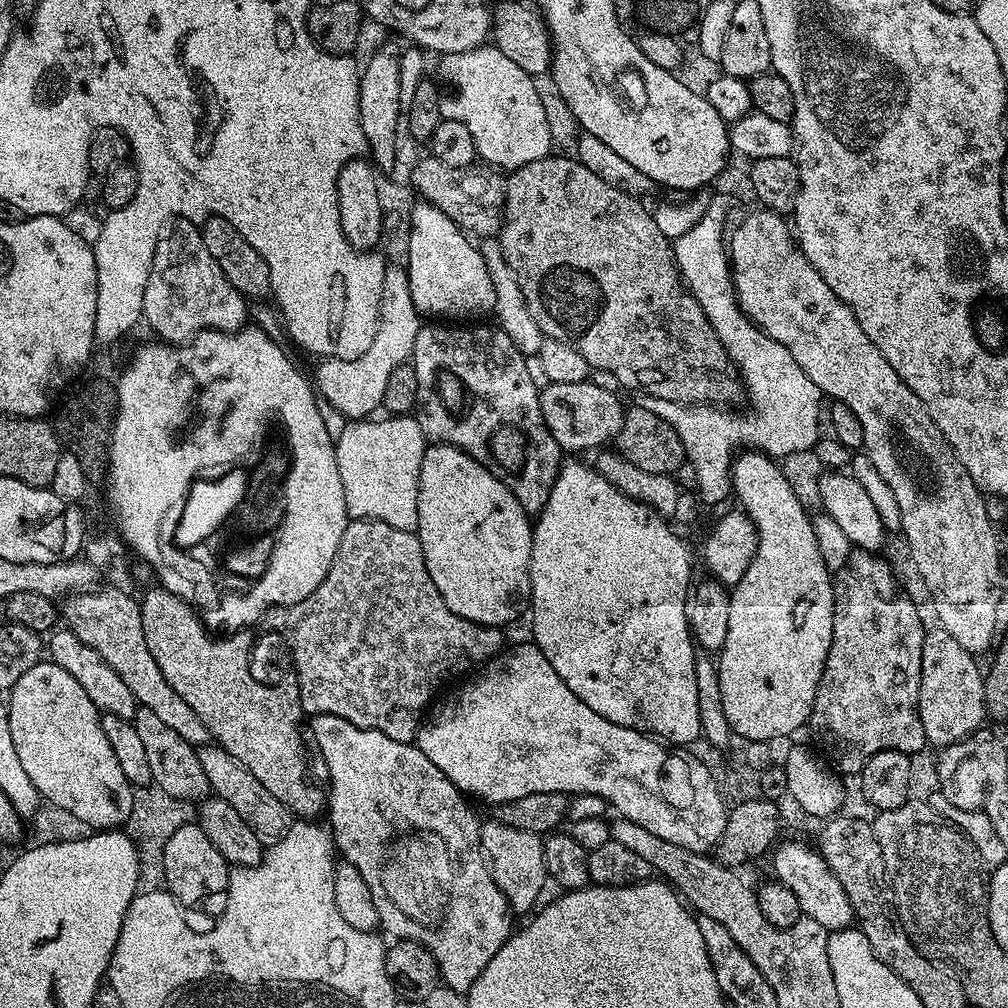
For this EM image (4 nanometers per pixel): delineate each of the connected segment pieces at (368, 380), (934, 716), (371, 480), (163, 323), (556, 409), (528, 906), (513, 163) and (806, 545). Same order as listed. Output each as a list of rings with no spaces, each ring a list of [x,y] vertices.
[[[389,267],[383,276],[382,298],[379,304],[378,331],[373,332],[369,350],[361,352],[355,360],[321,361],[316,370],[314,384],[319,395],[342,414],[362,418],[383,405],[387,379],[401,365],[411,359],[414,342],[422,320],[410,297],[407,271]]]
[[[933,628],[933,632],[932,629],[925,631],[922,642],[920,717],[925,741],[942,749],[981,731],[980,723],[986,720],[985,673],[976,665],[977,657],[962,650],[960,643],[950,638],[945,628]]]
[[[415,426],[409,428],[344,428],[335,437],[336,441],[336,457],[338,458],[338,474],[342,477],[342,494],[346,498],[346,506],[348,507],[348,515],[353,520],[377,520],[384,522],[386,526],[394,526],[398,530],[406,530],[407,532],[415,532],[418,526],[418,478],[422,470],[422,458],[426,441],[422,430]]]
[[[168,218],[156,234],[154,258],[148,266],[146,290],[142,297],[142,320],[166,344],[181,345],[199,332],[236,332],[245,327],[248,308],[245,297],[222,274],[214,262],[200,228],[191,220]]]
[[[586,379],[582,382],[545,383],[540,388],[540,409],[542,410],[542,418],[546,422],[546,430],[550,430],[554,442],[558,442],[558,446],[565,453],[580,454],[576,452],[584,452],[587,448],[599,449],[601,446],[607,445],[604,444],[607,440],[609,443],[615,438],[624,425],[625,405],[620,405],[619,398],[610,389],[592,383],[591,379]]]
[[[489,818],[480,825],[480,849],[498,890],[502,890],[513,913],[531,913],[538,902],[538,889],[548,877],[544,840],[526,830],[514,830],[514,826],[506,826],[500,820]]]
[[[483,46],[466,50],[464,53],[450,53],[440,60],[440,72],[453,84],[452,97],[442,104],[442,116],[445,120],[462,122],[470,130],[470,138],[476,147],[477,157],[488,164],[497,164],[500,168],[515,170],[530,162],[538,162],[553,151],[550,126],[546,120],[546,111],[538,100],[538,90],[534,88],[533,77],[517,66],[511,58],[506,58],[502,50],[495,46]]]
[[[755,450],[741,451],[732,461],[730,488],[734,496],[740,499],[739,507],[752,519],[752,524],[756,528],[758,544],[756,546],[756,556],[750,562],[746,574],[742,574],[742,578],[730,592],[730,627],[726,630],[726,642],[718,653],[718,682],[722,686],[722,706],[726,709],[726,722],[730,722],[733,733],[739,739],[741,736],[741,741],[767,740],[776,742],[779,736],[796,732],[800,727],[803,729],[808,723],[809,714],[812,713],[814,698],[822,678],[822,670],[826,666],[826,654],[830,650],[830,642],[832,641],[832,619],[834,618],[833,577],[822,558],[820,543],[812,525],[813,517],[808,516],[809,509],[795,497],[794,490],[791,489],[790,483],[783,476],[781,465],[773,457],[766,455],[765,452]]]

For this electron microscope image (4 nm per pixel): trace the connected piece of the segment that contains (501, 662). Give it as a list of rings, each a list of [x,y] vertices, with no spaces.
[[[527,643],[520,644],[517,648],[509,647],[501,652],[495,660],[488,661],[475,675],[468,678],[473,678],[473,680],[465,679],[463,681],[465,684],[445,702],[444,709],[440,713],[432,711],[427,713],[414,741],[416,747],[422,750],[422,754],[426,754],[426,758],[430,758],[430,762],[434,762],[434,766],[438,766],[438,770],[442,770],[442,774],[446,774],[446,778],[450,778],[450,782],[455,788],[460,789],[469,797],[477,796],[480,800],[489,800],[492,806],[499,806],[502,802],[510,802],[514,798],[526,798],[526,794],[534,794],[535,792],[600,795],[613,809],[617,808],[615,811],[619,815],[625,816],[630,822],[638,822],[638,826],[643,826],[646,830],[658,834],[658,838],[666,838],[666,842],[674,842],[674,846],[686,846],[686,850],[702,853],[715,849],[716,843],[722,838],[722,830],[726,830],[729,809],[724,808],[723,798],[716,793],[716,780],[712,777],[715,776],[713,769],[689,755],[687,751],[669,750],[663,743],[657,742],[653,737],[643,732],[626,726],[618,726],[614,722],[602,718],[602,714],[594,714],[594,710],[590,710],[590,706],[586,706],[586,702],[582,702],[582,698],[578,698],[578,694],[574,694],[574,690],[570,690],[566,686],[566,682],[562,682],[562,678],[558,678],[558,674],[554,674],[554,666],[550,666],[550,662],[546,662],[546,654],[542,654],[542,650],[537,648],[535,643]]]

